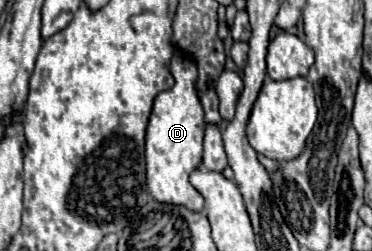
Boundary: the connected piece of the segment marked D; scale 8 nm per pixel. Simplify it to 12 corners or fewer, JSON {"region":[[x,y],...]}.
{"region":[[174,50],[174,86],[146,128],[158,202],[202,210],[188,176],[202,162],[196,60]]}

